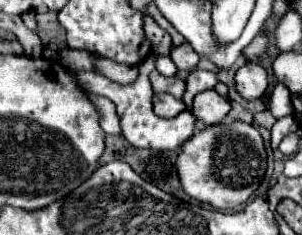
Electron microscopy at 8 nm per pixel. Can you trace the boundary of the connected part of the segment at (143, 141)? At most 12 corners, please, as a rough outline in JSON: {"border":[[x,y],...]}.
{"border":[[149,57],[131,85],[61,63],[87,91],[117,105],[121,133],[133,147],[177,151],[195,131],[185,109],[161,119],[153,113]]}

